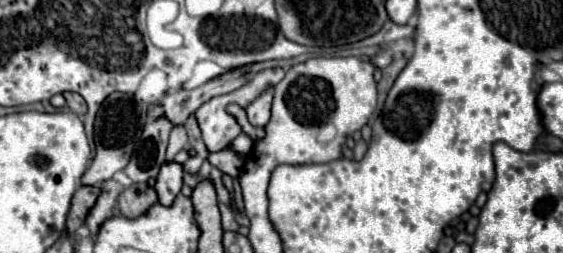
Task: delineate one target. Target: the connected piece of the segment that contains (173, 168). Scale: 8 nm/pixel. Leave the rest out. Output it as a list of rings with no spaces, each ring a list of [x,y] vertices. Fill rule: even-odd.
[[[164,162],[160,168],[160,174],[156,178],[156,192],[158,192],[158,200],[160,204],[172,204],[176,194],[182,188],[182,176],[184,176],[184,168],[178,162]]]

